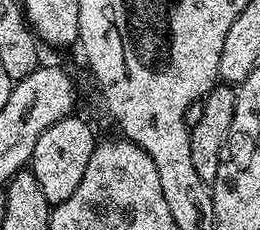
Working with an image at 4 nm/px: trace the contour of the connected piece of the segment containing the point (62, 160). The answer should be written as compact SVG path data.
M76 116L63 117L54 123L54 127L46 127L46 131L38 135L38 143L34 143L30 168L34 179L38 179L38 187L42 187L42 195L46 195L52 207L62 204L78 191L78 183L82 183L82 175L86 175L86 163L90 163L90 155L98 144L98 137L92 134L91 127Z

